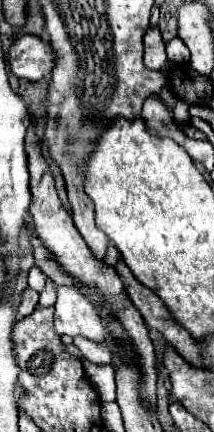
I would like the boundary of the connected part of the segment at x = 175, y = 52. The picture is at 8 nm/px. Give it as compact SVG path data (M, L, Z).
M179 38L170 40L166 45L167 57L178 64L187 63L190 60L190 52L183 41Z

